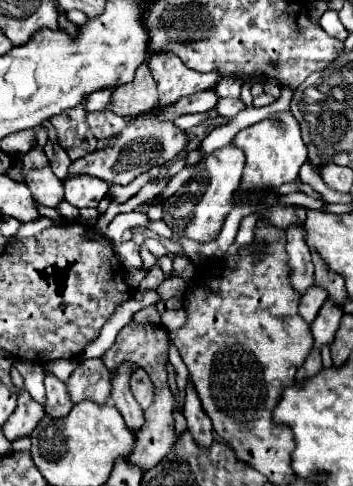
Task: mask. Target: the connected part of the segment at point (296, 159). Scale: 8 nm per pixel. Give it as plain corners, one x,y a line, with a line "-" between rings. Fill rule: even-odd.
283,112
283,118
267,118
243,128
233,140
245,152
245,170
241,186
235,192
237,198
245,198
259,188
271,188
289,184
299,176
299,168
307,162
307,146
301,138
301,126
291,112

